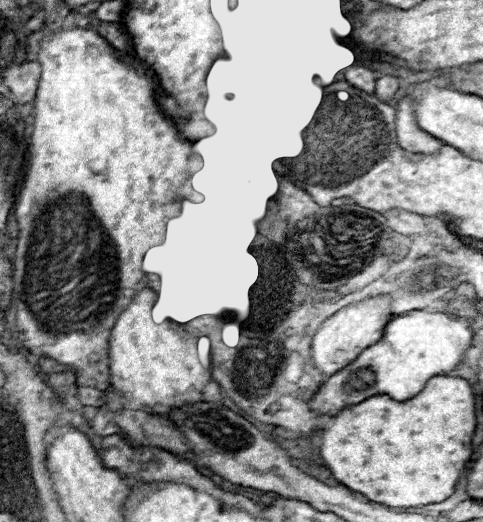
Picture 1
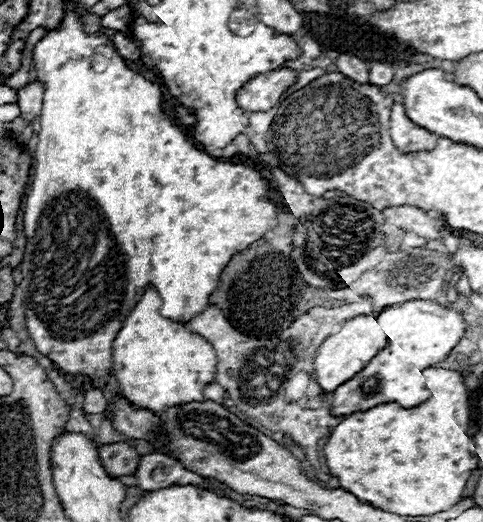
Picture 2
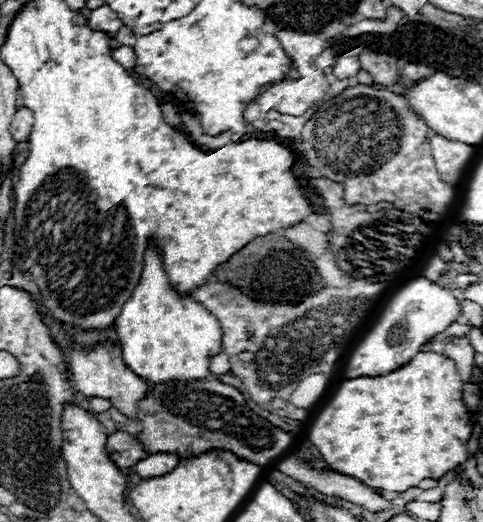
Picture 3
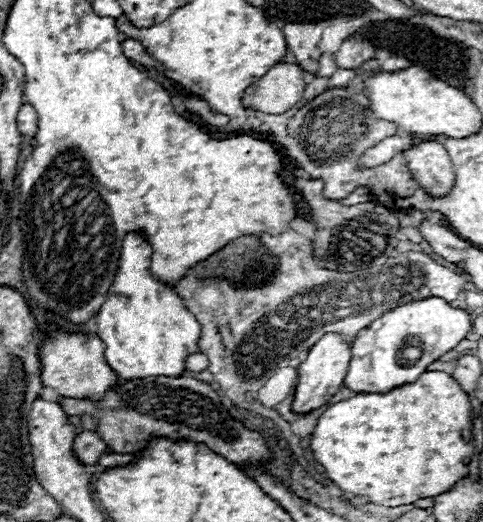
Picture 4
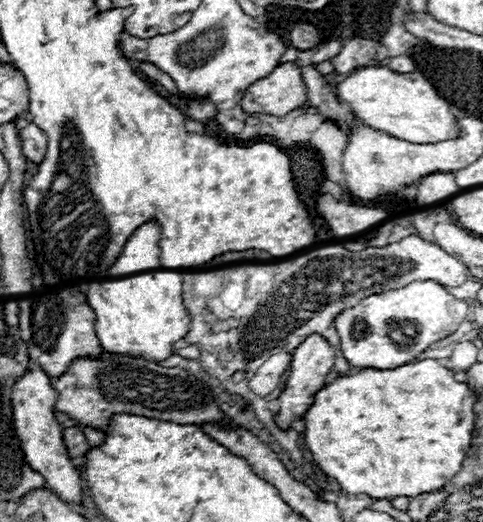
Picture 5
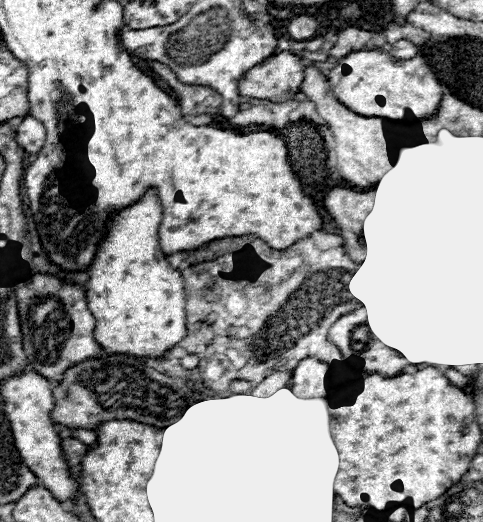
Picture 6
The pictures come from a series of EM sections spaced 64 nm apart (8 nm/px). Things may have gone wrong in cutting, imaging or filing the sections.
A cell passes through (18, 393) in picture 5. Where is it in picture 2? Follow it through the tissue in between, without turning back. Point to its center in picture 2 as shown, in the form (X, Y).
(92, 499)

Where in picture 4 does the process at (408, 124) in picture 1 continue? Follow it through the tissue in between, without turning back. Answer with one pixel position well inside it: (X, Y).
(429, 164)

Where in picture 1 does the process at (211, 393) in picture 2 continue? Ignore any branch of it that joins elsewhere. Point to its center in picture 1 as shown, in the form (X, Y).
(212, 391)

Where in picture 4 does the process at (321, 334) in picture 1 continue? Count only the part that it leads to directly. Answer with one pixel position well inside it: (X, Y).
(320, 377)

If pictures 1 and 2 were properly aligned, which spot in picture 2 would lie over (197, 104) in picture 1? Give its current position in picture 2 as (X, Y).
(204, 112)

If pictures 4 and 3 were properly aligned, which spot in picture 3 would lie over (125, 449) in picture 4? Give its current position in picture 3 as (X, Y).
(151, 451)

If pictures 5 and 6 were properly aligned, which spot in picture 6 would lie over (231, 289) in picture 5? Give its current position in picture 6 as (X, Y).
(234, 300)

